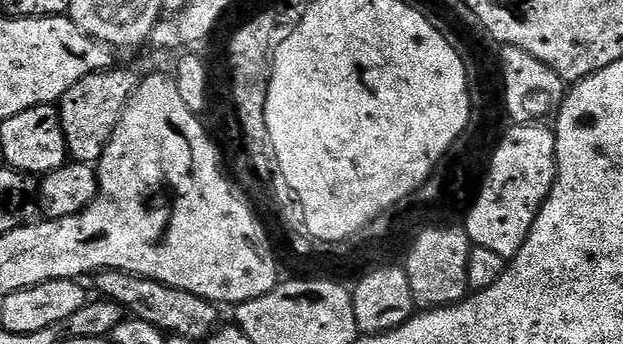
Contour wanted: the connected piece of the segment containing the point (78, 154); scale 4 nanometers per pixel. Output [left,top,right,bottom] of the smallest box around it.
[57,70,137,164]

